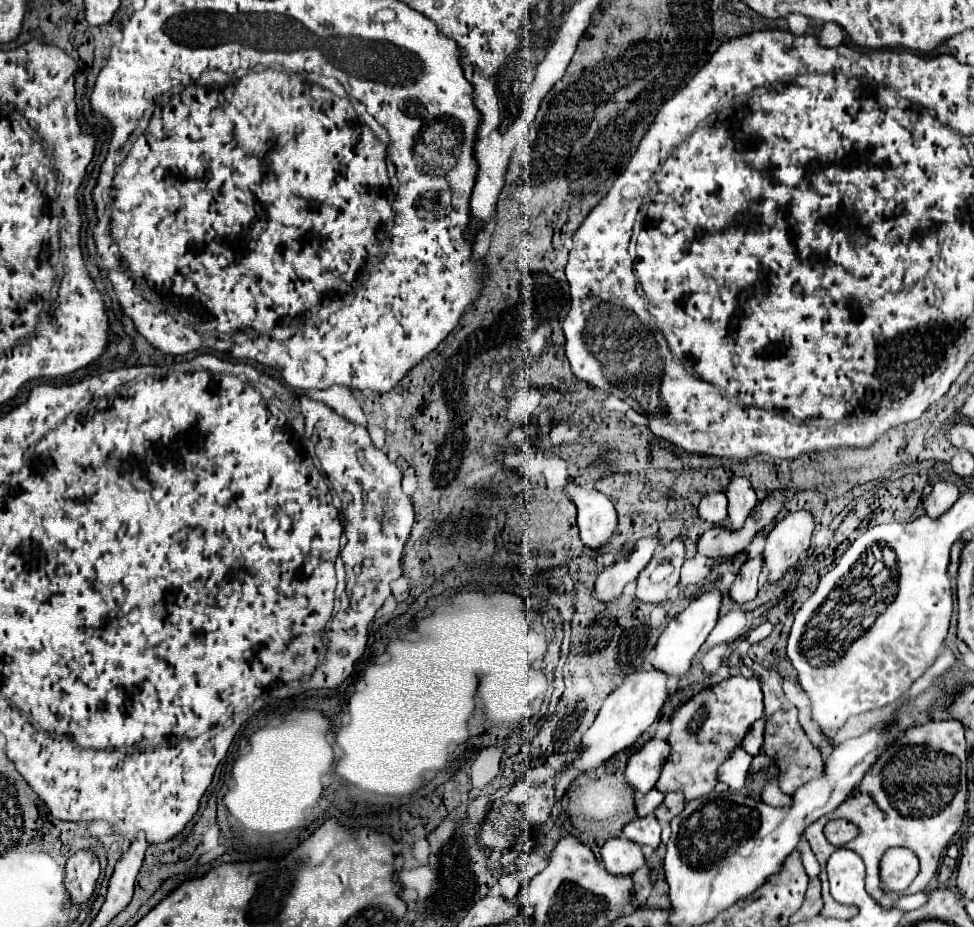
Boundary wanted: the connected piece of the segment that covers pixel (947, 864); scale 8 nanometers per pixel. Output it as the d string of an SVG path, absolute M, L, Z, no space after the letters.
M944 857L942 865L940 865L940 873L938 873L938 881L940 881L940 883L946 883L946 881L948 881L950 877L952 877L954 869L956 869L956 861L954 861L954 859L950 859L950 857Z

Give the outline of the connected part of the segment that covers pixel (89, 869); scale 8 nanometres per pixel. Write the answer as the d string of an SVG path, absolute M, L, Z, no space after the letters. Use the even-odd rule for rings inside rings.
M78 851L66 863L66 879L64 887L70 895L70 901L76 905L86 903L94 889L100 875L100 863L92 851Z

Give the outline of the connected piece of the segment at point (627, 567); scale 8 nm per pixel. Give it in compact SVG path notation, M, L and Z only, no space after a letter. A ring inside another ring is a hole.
M640 539L628 557L604 569L596 579L594 599L600 603L610 603L616 597L620 597L624 587L636 581L638 573L650 563L656 547L658 547L658 539Z

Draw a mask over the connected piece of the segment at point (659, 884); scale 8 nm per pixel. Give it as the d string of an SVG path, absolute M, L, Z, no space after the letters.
M656 881L654 889L652 889L652 895L648 897L646 905L648 905L648 907L656 907L656 909L666 909L666 907L668 907L666 893L668 893L668 885L666 885L666 881Z

